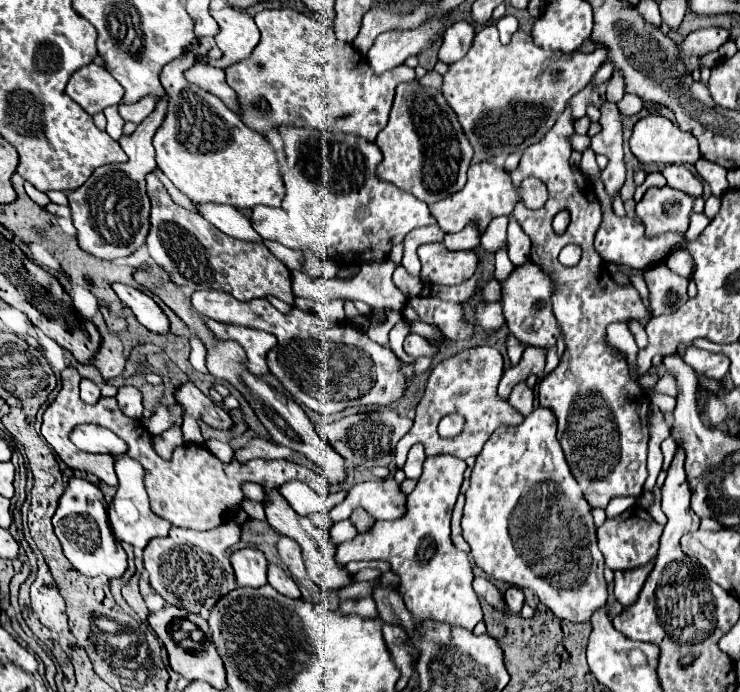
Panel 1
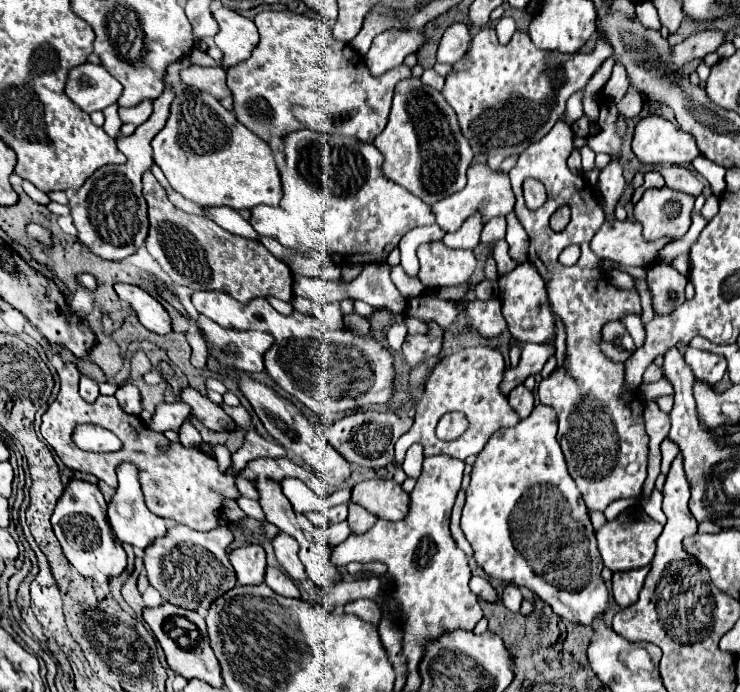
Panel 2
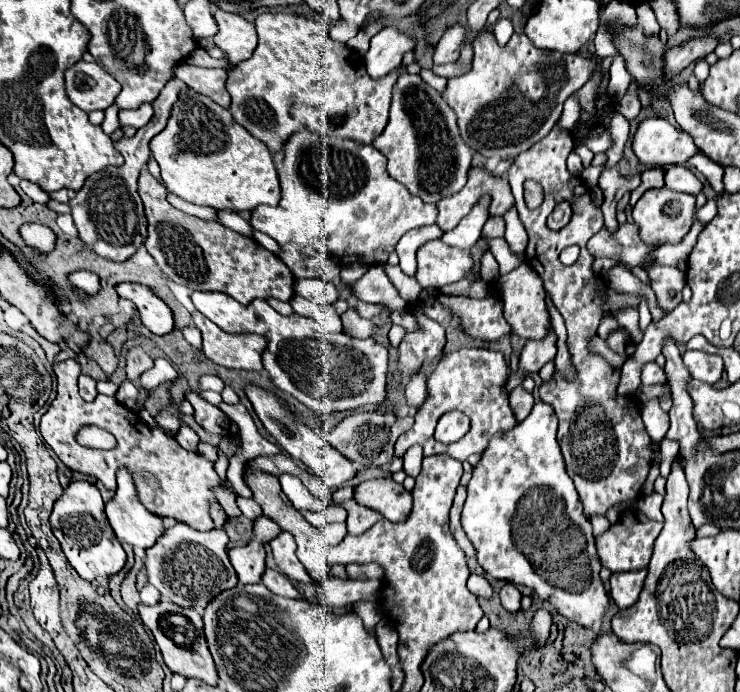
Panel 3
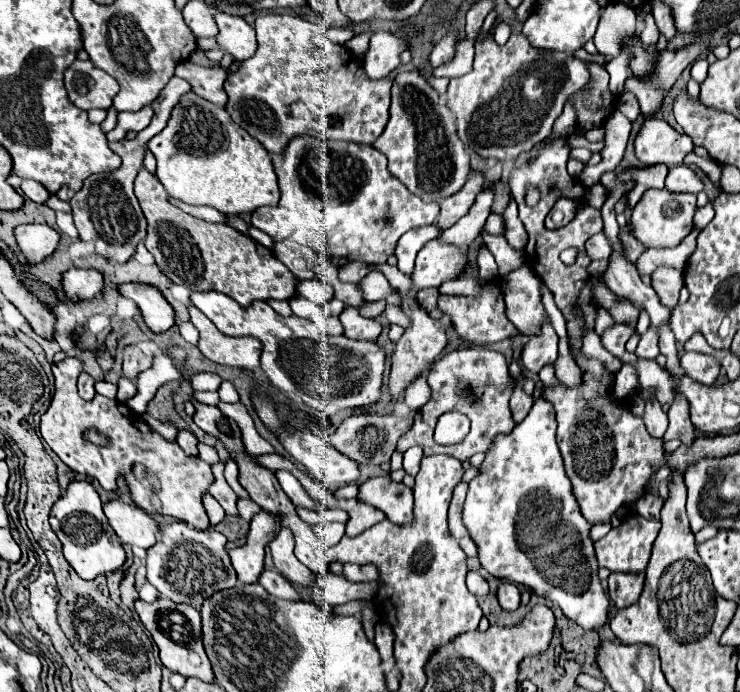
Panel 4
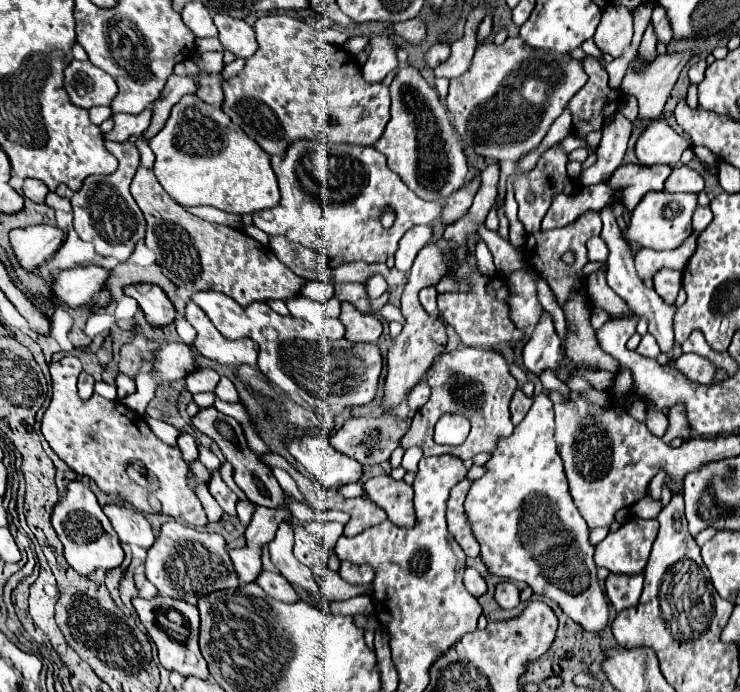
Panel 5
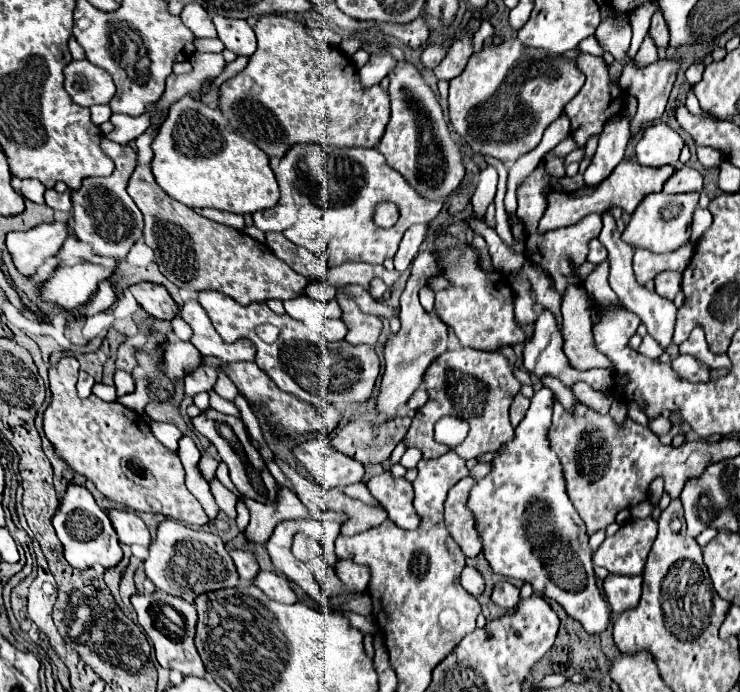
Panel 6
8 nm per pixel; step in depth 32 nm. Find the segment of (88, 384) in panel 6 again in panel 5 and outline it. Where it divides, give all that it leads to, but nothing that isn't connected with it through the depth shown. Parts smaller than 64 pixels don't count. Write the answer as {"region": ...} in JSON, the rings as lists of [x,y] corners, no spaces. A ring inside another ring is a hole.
{"region":[[[80,372],[80,378],[78,378],[78,394],[80,398],[90,398],[92,396],[92,388],[94,388],[94,378],[86,372]]]}

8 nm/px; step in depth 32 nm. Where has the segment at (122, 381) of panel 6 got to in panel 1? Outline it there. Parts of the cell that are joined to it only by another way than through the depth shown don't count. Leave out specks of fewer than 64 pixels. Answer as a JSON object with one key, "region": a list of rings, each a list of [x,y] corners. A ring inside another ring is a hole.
{"region":[[[122,386],[116,394],[116,400],[122,408],[122,412],[126,416],[132,416],[132,418],[142,418],[142,394],[138,388],[134,386]]]}

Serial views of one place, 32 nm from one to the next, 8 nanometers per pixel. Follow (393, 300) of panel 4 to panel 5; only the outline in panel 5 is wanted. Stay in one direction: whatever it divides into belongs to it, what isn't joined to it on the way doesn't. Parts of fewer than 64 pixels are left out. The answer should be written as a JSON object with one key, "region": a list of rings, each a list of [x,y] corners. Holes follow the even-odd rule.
{"region":[[[374,275],[368,279],[368,282],[364,285],[367,291],[368,297],[371,300],[377,299],[378,296],[382,296],[387,291],[388,285],[384,282],[384,278],[380,275]]]}

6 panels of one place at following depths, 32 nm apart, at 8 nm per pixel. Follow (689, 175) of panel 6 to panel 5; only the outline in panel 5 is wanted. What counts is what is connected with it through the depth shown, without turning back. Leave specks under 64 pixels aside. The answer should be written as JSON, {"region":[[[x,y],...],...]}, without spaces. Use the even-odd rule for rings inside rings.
{"region":[[[678,166],[668,176],[664,192],[696,192],[698,194],[702,188],[704,188],[704,180],[696,170],[688,166]]]}

